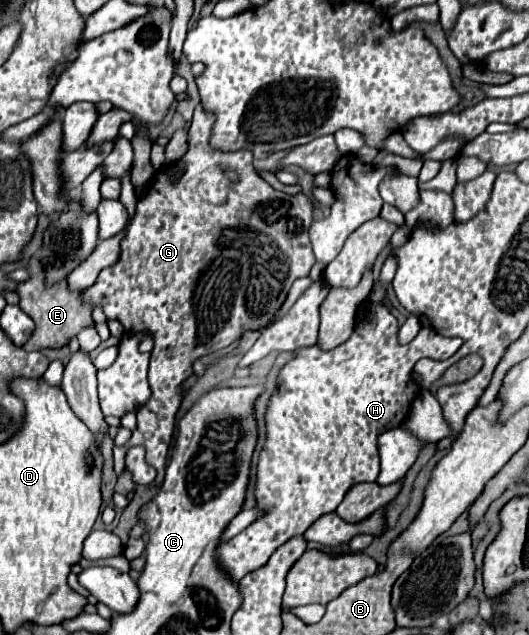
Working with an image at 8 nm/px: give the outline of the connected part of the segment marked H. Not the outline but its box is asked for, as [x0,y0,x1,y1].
[216,301,460,583]

